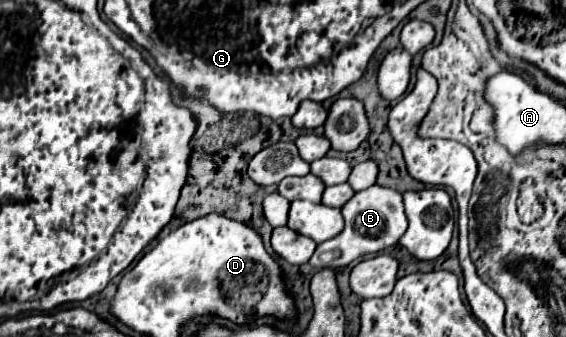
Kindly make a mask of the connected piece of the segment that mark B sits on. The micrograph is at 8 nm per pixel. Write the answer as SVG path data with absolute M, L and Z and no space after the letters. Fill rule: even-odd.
M372 185L372 187L356 193L342 207L342 215L346 221L344 231L317 245L312 259L309 261L309 264L314 265L316 269L324 269L324 267L338 269L364 255L384 251L386 247L396 245L408 227L408 219L406 219L404 205L402 205L402 193L398 193L390 187L380 187L380 185Z

